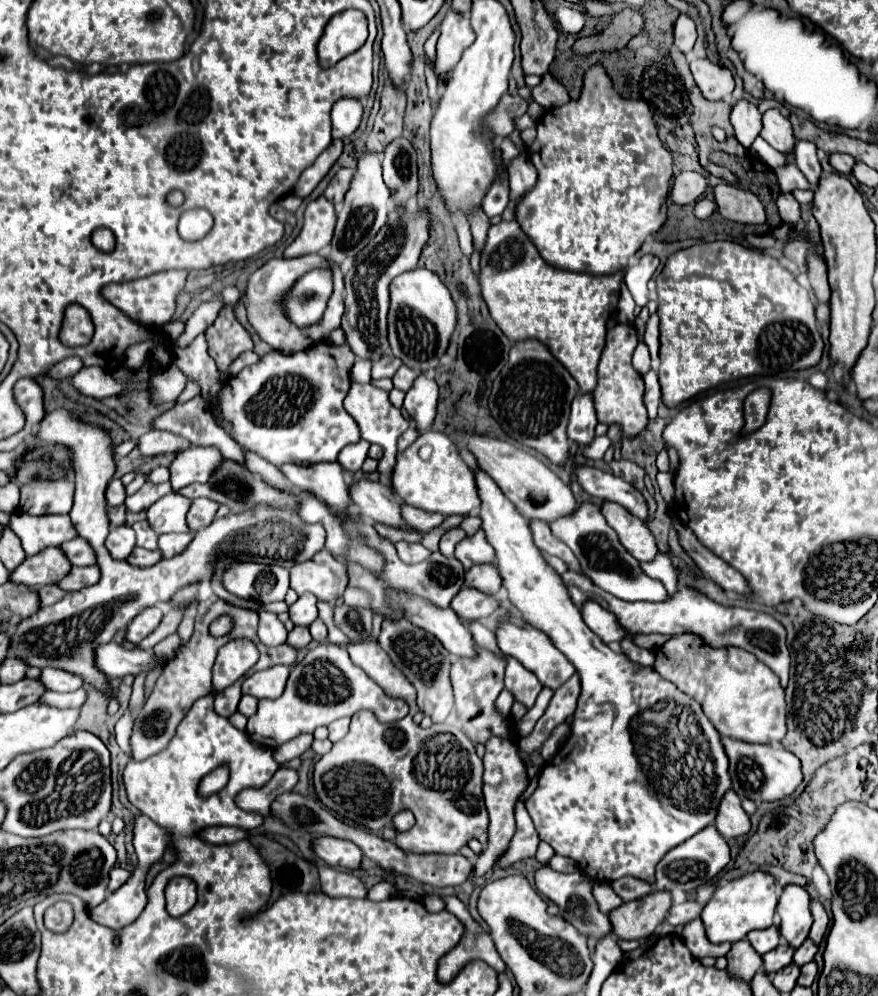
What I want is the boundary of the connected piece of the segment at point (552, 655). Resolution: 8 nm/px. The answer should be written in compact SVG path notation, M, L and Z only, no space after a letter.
M501 612L495 620L493 632L495 632L497 646L501 648L501 652L517 658L527 670L531 670L539 678L543 686L549 686L555 690L575 674L575 666L551 644L545 632L539 632L535 626L527 624L517 612Z

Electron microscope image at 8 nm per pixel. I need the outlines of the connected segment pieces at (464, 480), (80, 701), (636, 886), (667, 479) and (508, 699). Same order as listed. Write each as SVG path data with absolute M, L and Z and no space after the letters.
M435 430L425 432L407 450L397 454L397 464L391 482L401 500L427 512L439 512L443 516L469 516L477 514L481 506L475 484L475 472L463 462L455 442L447 434Z
M79 688L71 694L59 694L59 692L45 692L41 702L45 704L53 704L57 708L77 708L77 706L83 706L87 700L87 690L85 688Z
M621 878L621 880L615 880L615 882L611 882L611 888L625 902L631 902L635 898L647 896L651 892L651 886L645 884L645 882L641 882L641 880L637 880L637 878Z
M659 472L659 474L657 474L657 484L659 484L659 490L661 490L663 500L665 500L665 502L671 502L671 500L673 500L673 494L675 494L673 474L671 474L671 472Z
M504 688L497 697L495 706L503 717L507 717L511 711L513 702L513 695L506 688Z

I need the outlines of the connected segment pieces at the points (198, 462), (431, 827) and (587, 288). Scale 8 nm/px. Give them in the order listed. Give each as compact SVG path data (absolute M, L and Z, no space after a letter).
M189 446L169 466L173 490L177 492L183 486L193 484L193 482L207 482L209 476L213 474L213 470L221 464L221 460L223 458L217 448Z
M357 642L349 644L347 652L351 660L361 666L381 688L385 688L387 696L405 700L409 704L409 714L403 720L381 724L373 712L361 710L351 718L349 734L335 742L333 748L315 764L313 772L313 784L319 800L341 814L347 820L353 820L359 826L365 826L373 832L379 828L391 824L393 816L401 810L411 810L417 818L415 828L423 830L423 852L441 852L441 854L455 854L461 846L465 846L471 838L477 838L479 842L487 842L487 808L483 802L481 786L483 786L483 762L475 754L475 746L467 736L455 728L455 726L431 726L423 730L419 724L413 722L413 716L417 712L415 704L415 688L411 688L411 682L395 668L387 652L379 648L379 644L373 642Z
M501 220L499 224L493 224L489 228L485 252L481 256L481 292L483 300L489 306L491 318L497 322L497 326L503 330L503 334L511 340L525 340L535 338L549 346L551 354L571 372L571 376L577 380L581 392L593 392L597 384L597 364L601 358L601 352L605 348L605 334L607 334L607 320L613 314L613 308L619 300L619 284L623 282L625 272L619 270L615 274L607 276L593 276L593 274L577 274L569 270L559 270L549 266L529 236L519 228L517 220Z

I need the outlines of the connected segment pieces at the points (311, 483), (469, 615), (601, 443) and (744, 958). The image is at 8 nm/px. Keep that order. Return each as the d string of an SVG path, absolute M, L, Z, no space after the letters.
M319 462L309 466L283 464L281 472L291 482L293 488L303 488L307 492L313 492L327 506L335 508L335 512L341 514L349 512L351 500L339 462Z
M463 586L451 602L451 608L455 610L455 614L463 620L485 620L495 610L499 610L499 606L501 606L499 598L487 596L485 592L479 592L467 586Z
M597 436L591 444L581 446L581 454L583 454L585 458L589 458L589 460L601 460L609 446L611 446L609 436Z
M739 940L739 944L733 944L729 954L727 954L727 960L729 960L729 966L727 970L737 976L737 978L743 978L743 980L751 980L757 970L761 970L761 956L751 948L749 940Z

